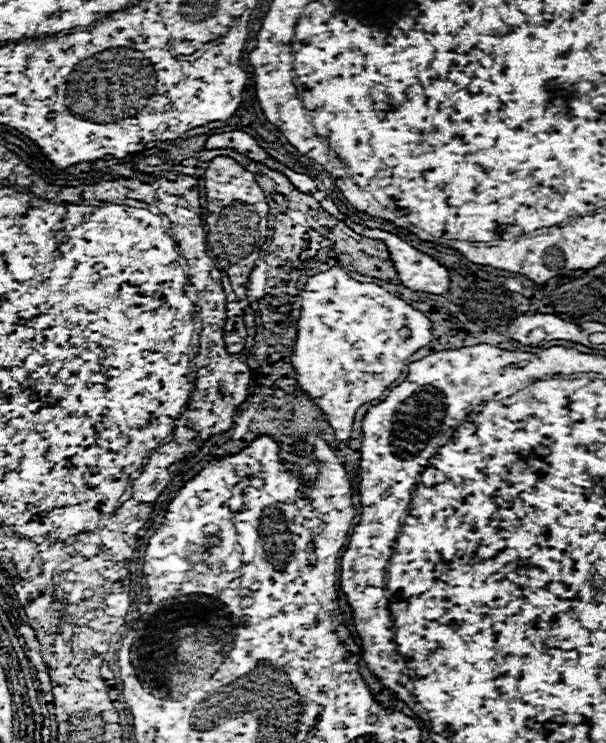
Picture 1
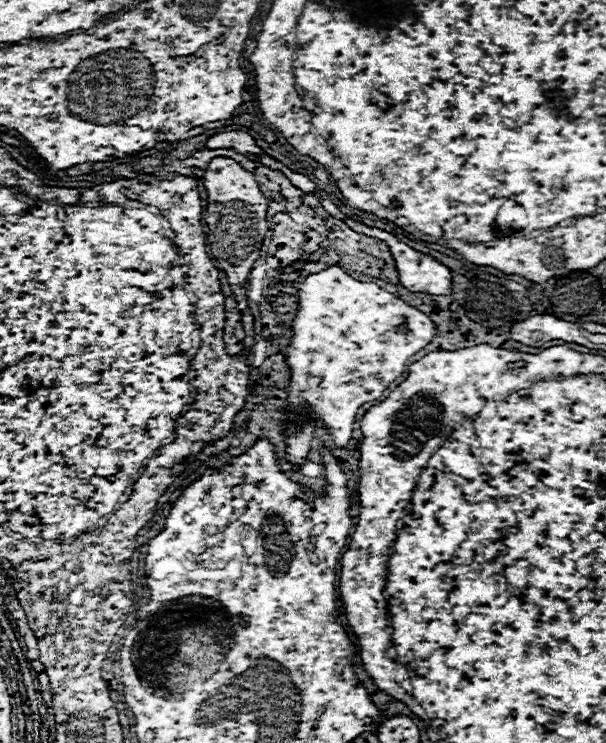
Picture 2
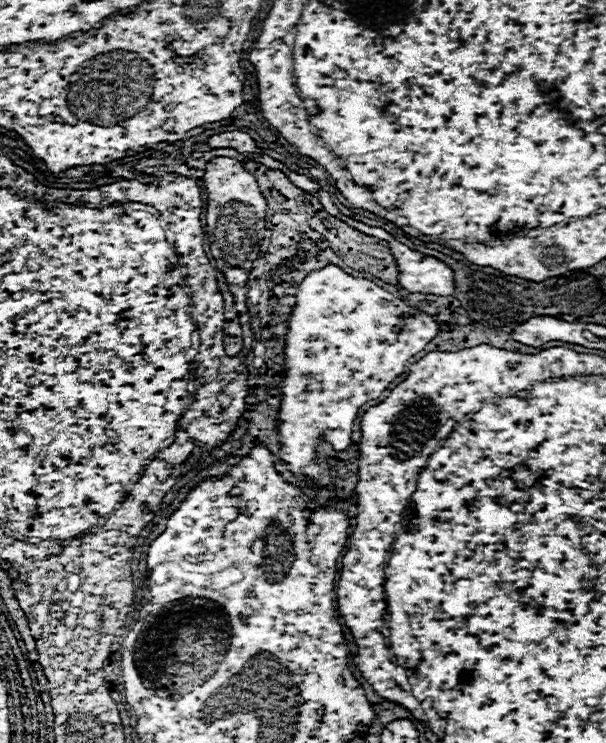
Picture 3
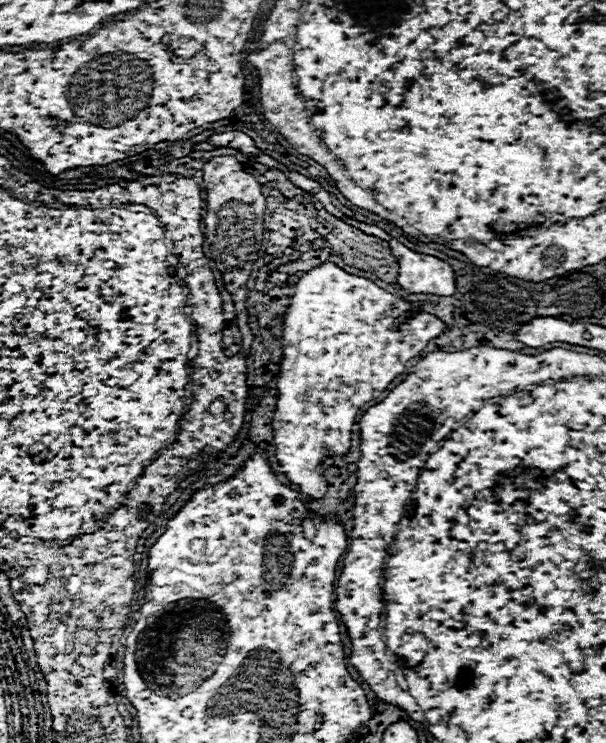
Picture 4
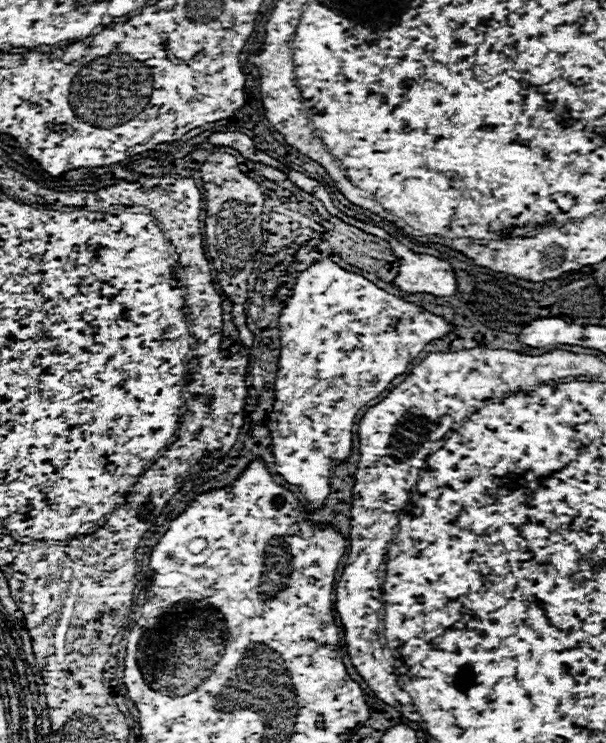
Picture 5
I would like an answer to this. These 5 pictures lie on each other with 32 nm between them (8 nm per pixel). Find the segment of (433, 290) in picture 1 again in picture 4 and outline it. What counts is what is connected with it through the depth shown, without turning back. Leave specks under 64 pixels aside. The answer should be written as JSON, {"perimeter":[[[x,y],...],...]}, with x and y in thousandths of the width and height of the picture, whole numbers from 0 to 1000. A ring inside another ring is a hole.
{"perimeter":[[[680,336],[657,339],[653,347],[660,358],[653,382],[670,393],[719,398],[746,398],[752,393],[749,363],[743,355]]]}

